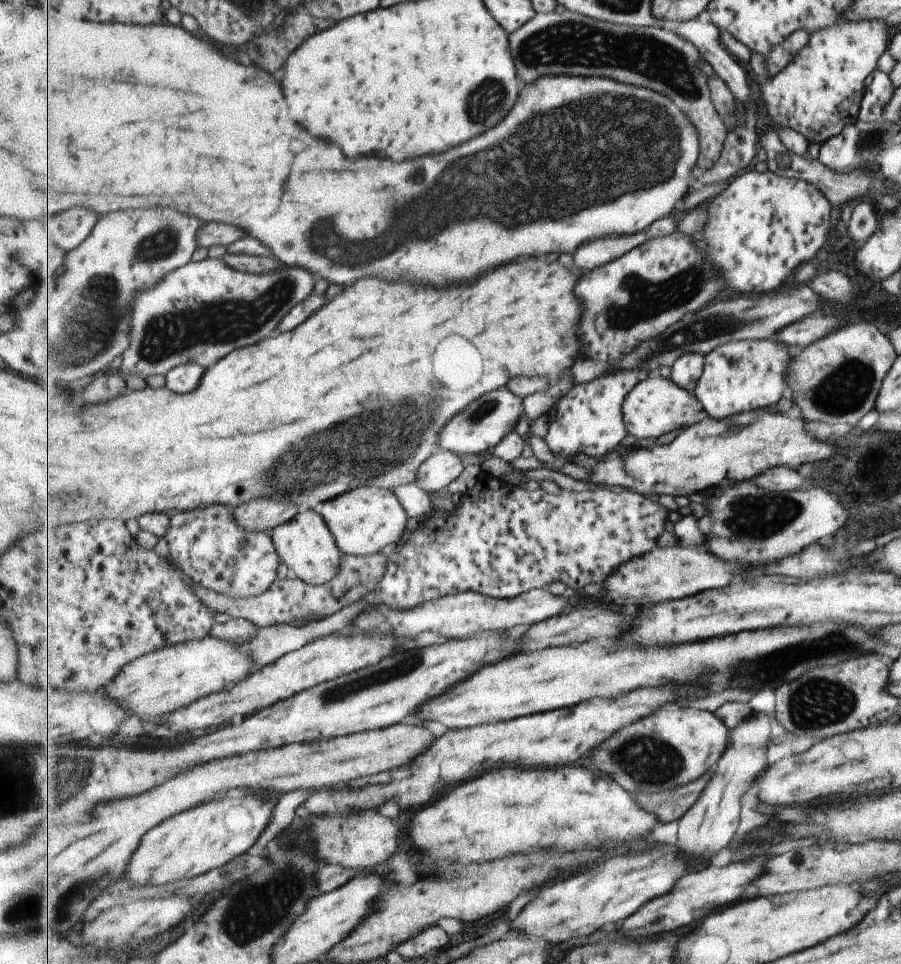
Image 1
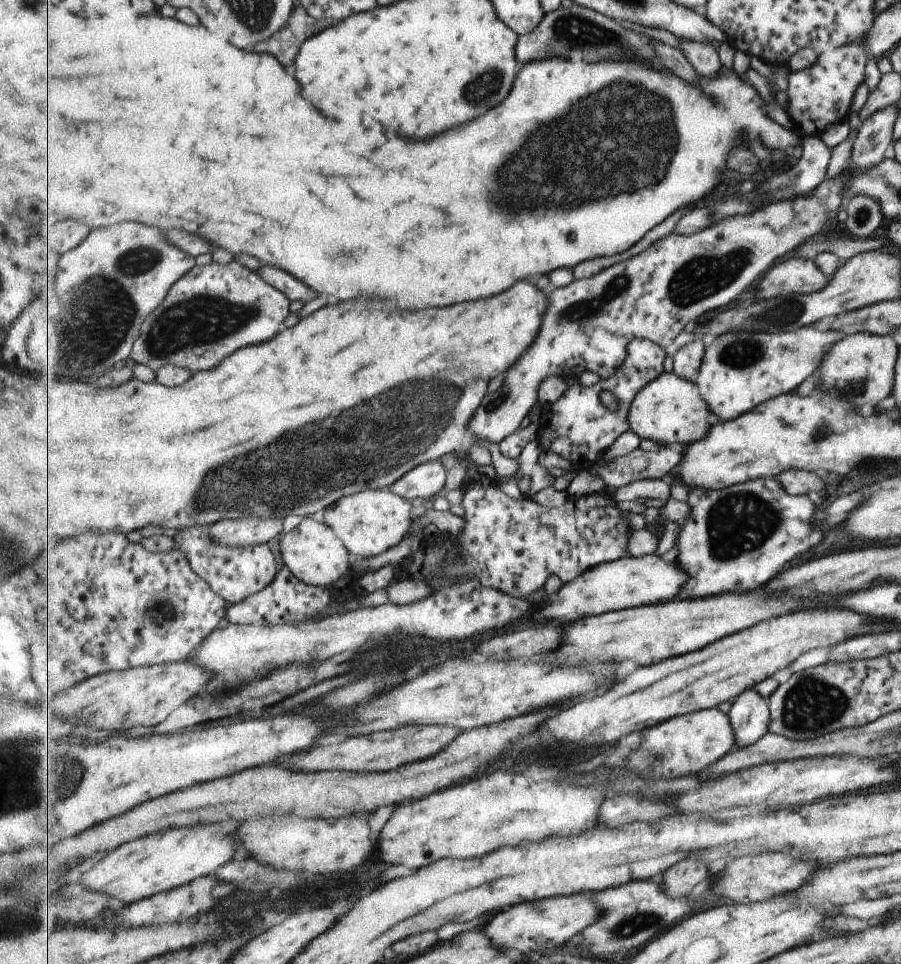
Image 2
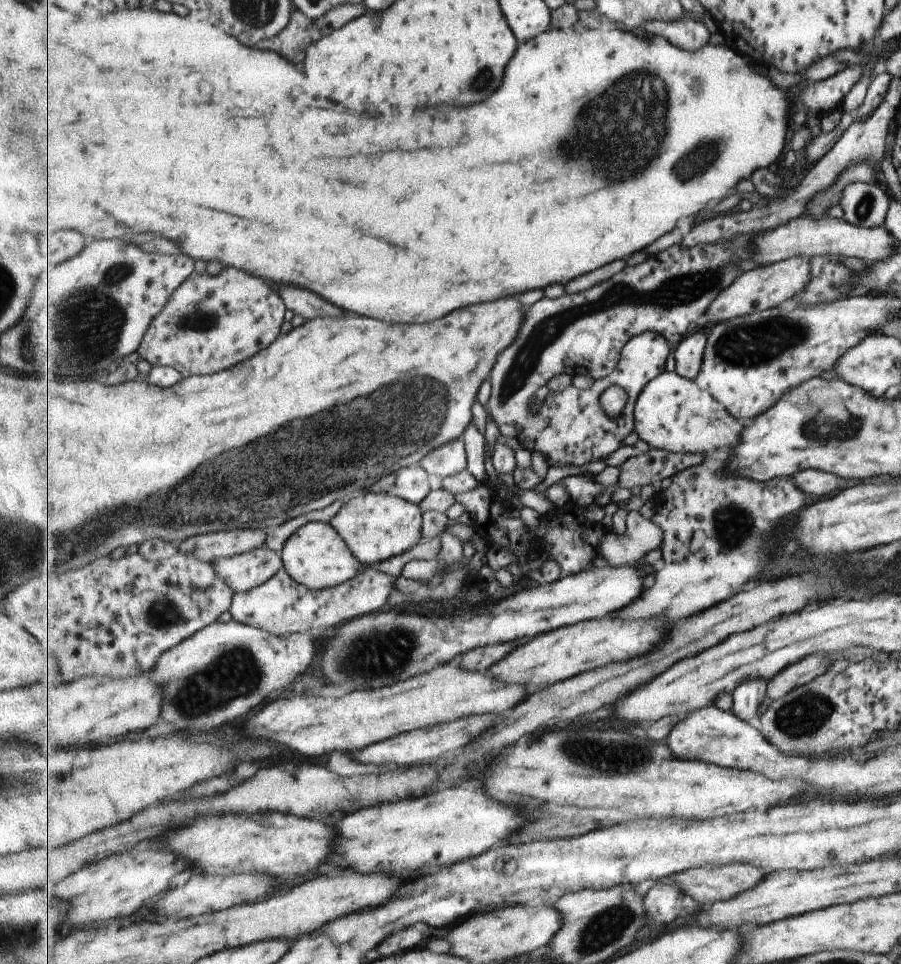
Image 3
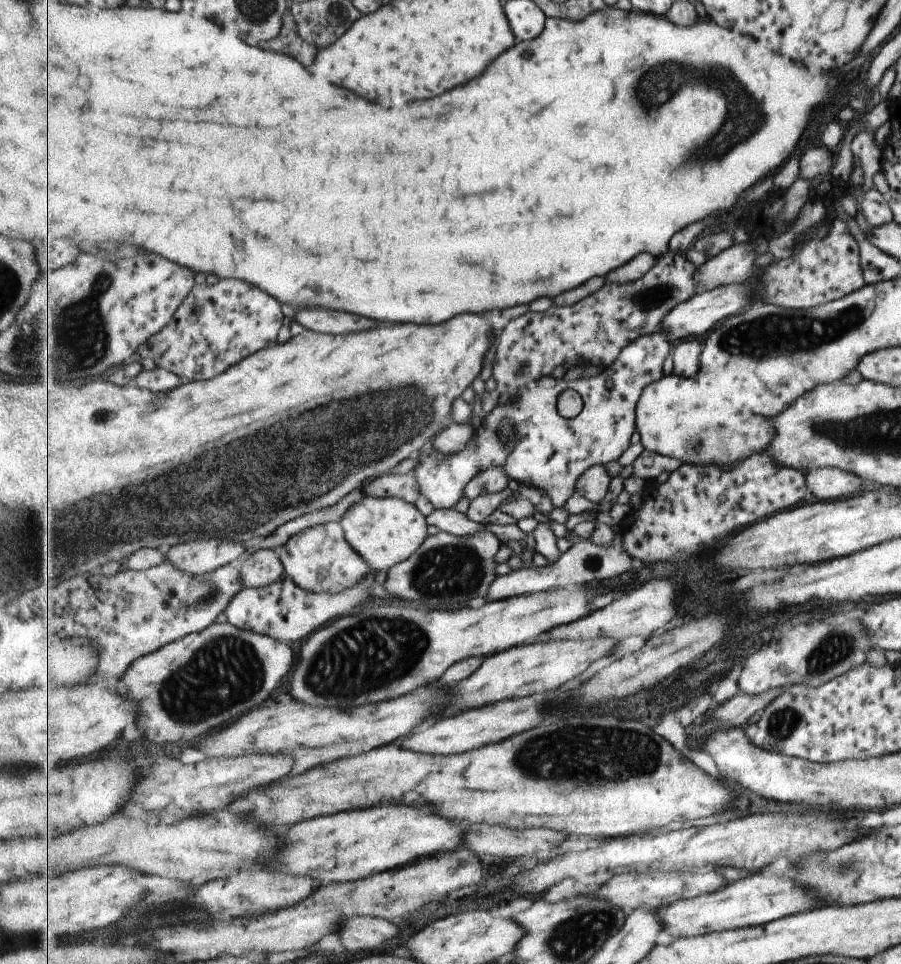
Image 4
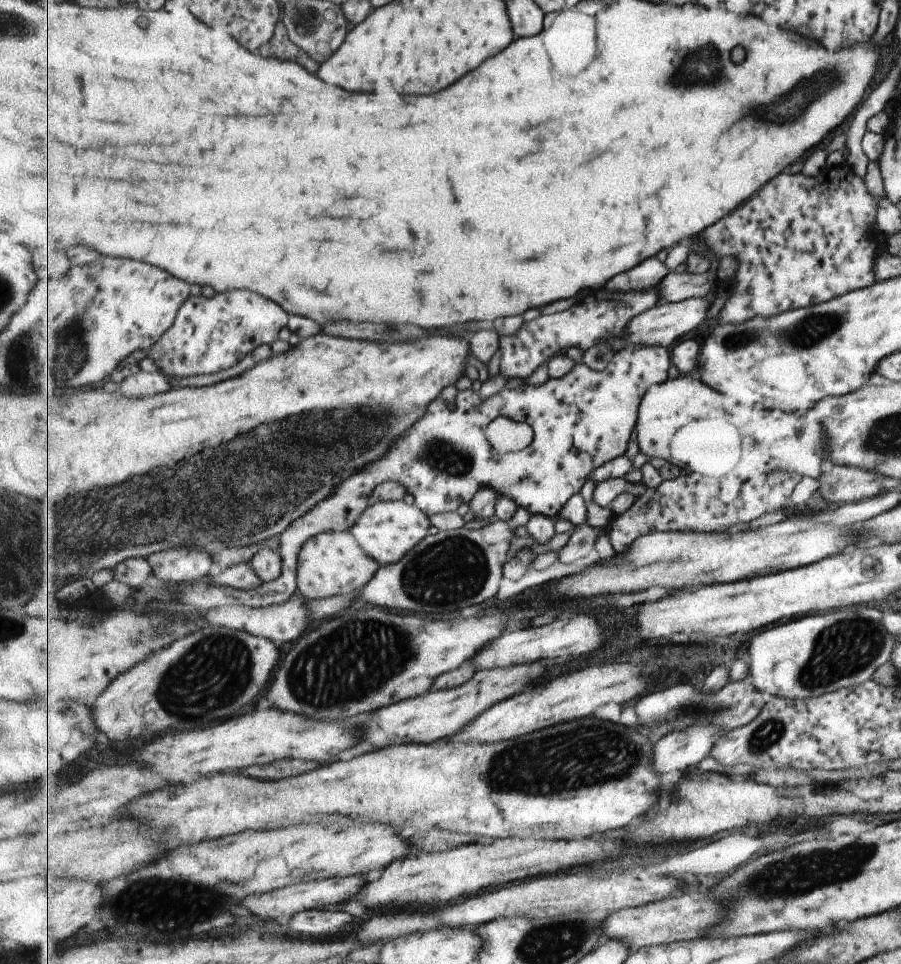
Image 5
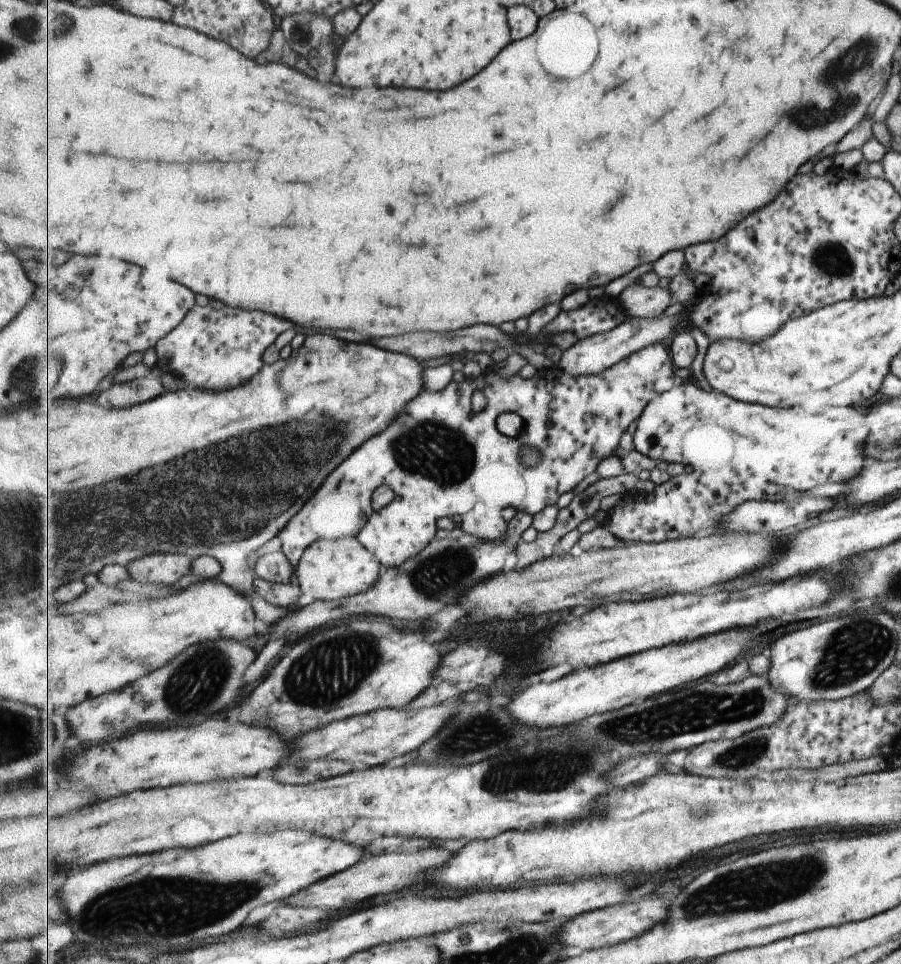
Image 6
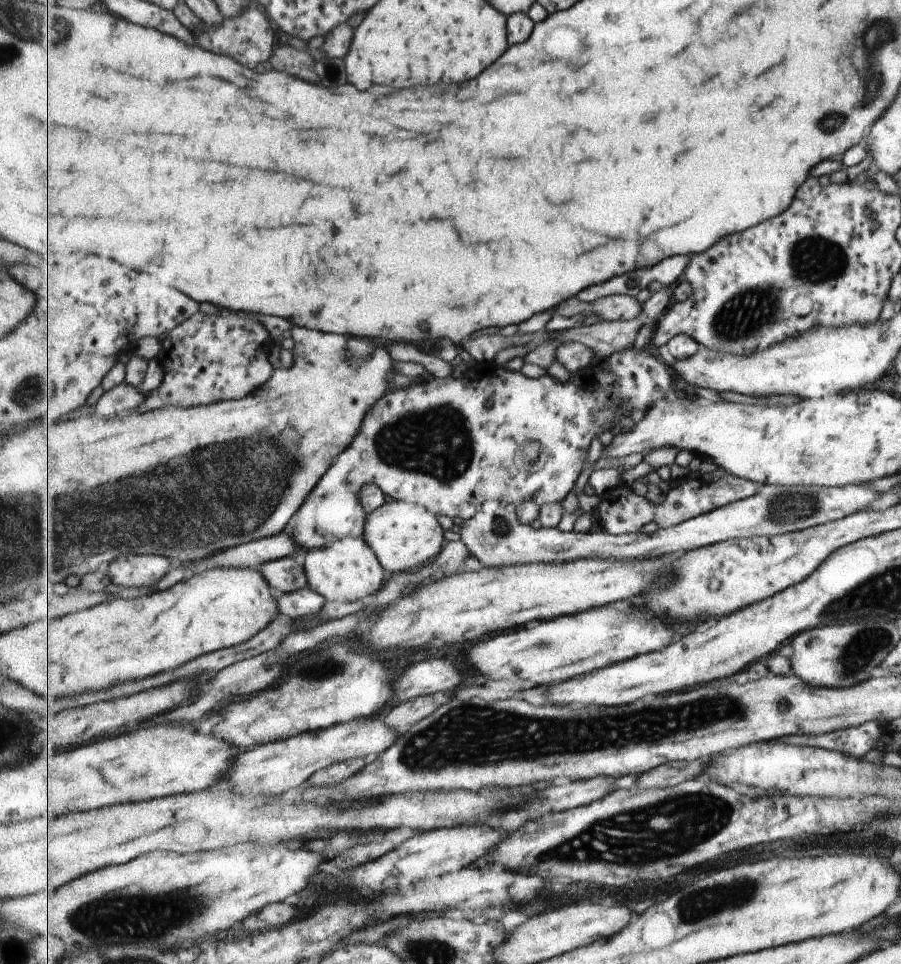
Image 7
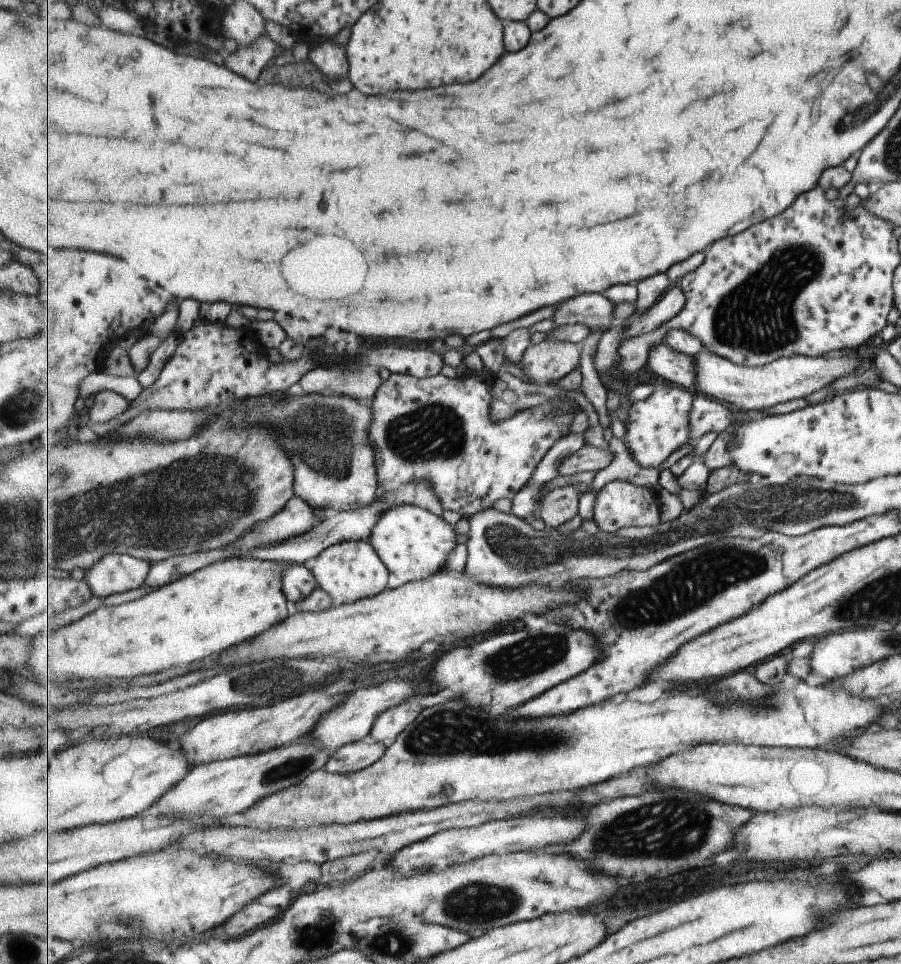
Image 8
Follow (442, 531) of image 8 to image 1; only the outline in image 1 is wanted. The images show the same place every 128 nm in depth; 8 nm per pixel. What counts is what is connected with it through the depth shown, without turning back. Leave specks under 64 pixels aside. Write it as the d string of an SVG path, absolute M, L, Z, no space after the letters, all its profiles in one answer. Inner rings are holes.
M376 483L357 487L323 503L321 515L328 522L343 553L358 557L392 548L403 536L409 520L408 511L395 492L381 488Z

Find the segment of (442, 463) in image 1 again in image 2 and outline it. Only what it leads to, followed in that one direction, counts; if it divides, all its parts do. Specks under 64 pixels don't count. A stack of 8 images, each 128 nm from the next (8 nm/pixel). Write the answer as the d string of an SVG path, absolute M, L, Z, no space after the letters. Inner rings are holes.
M440 460L429 461L405 473L389 488L403 498L423 498L437 494L447 484L447 471Z

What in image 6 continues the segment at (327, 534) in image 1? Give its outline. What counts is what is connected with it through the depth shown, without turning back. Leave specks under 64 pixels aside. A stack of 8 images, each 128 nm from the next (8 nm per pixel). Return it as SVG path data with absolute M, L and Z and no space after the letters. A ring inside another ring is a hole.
M357 537L317 541L309 546L296 568L307 601L339 601L372 589L381 578L381 562Z

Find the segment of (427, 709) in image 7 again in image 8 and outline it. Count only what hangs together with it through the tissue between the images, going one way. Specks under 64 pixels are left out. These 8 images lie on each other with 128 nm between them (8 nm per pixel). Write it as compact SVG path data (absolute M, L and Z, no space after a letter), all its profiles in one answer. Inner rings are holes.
M417 699L405 700L399 706L391 707L377 718L369 738L385 740L398 737L421 714L421 706Z

